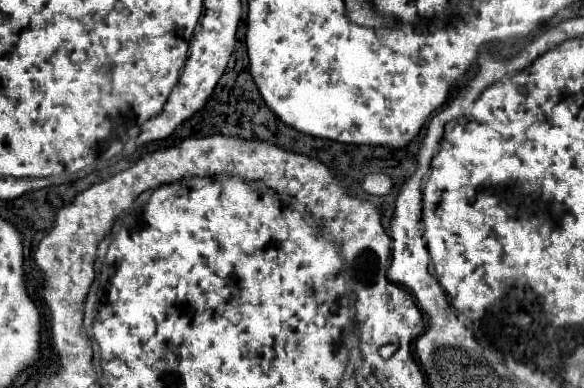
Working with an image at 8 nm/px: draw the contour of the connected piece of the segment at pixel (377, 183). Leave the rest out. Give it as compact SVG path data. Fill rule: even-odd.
M370 173L362 181L362 189L370 195L388 195L392 189L392 179L384 173Z

